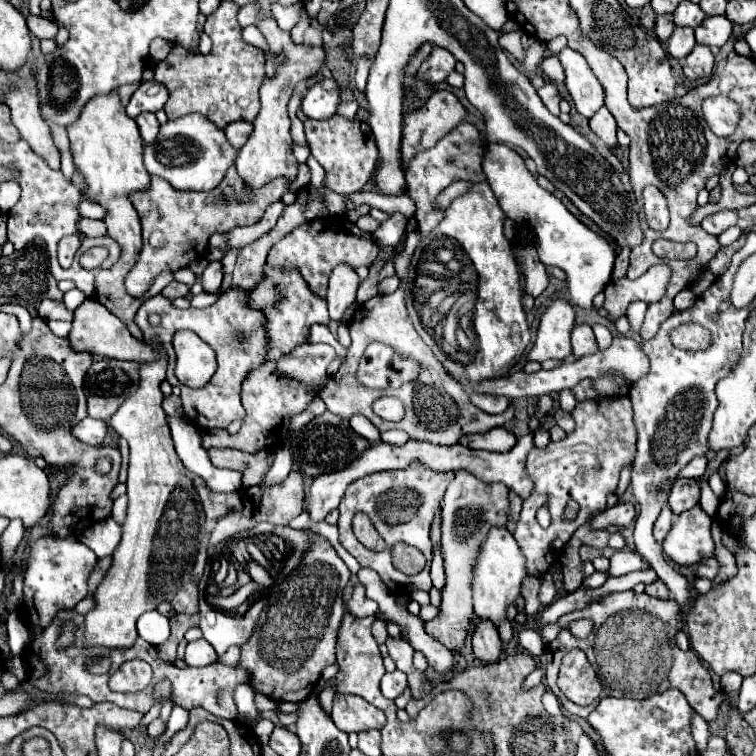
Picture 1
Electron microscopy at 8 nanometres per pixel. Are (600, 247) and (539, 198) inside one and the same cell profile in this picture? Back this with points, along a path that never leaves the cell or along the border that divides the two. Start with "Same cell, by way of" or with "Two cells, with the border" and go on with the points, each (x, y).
Same cell, by way of (570, 225)

